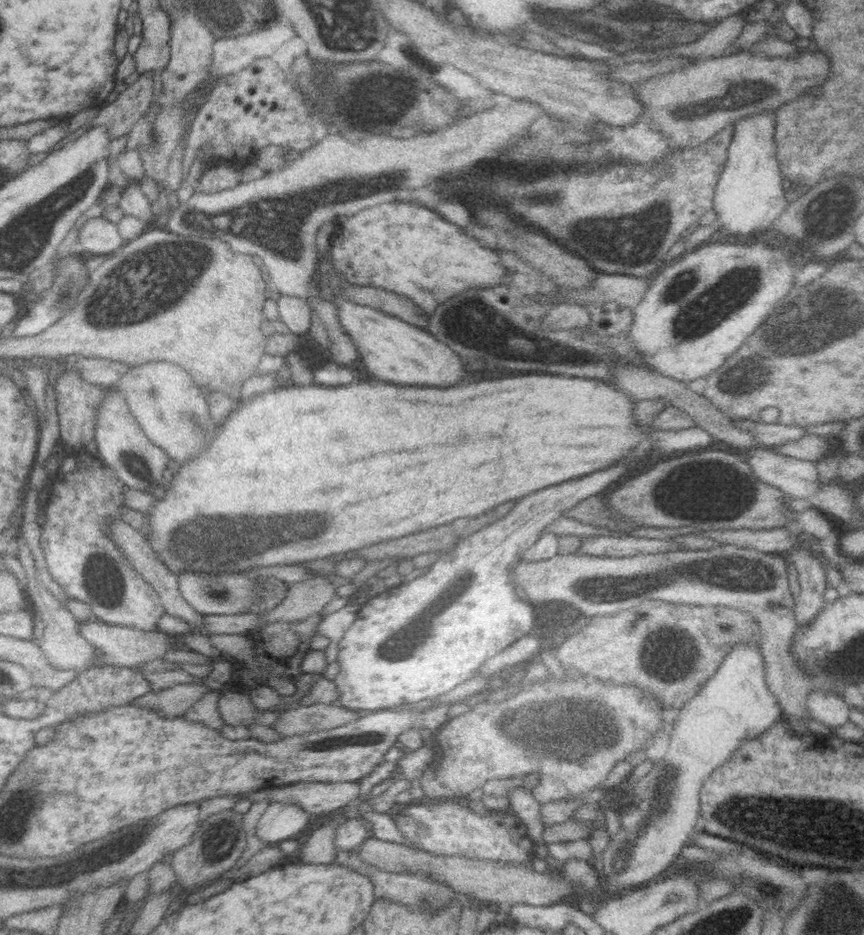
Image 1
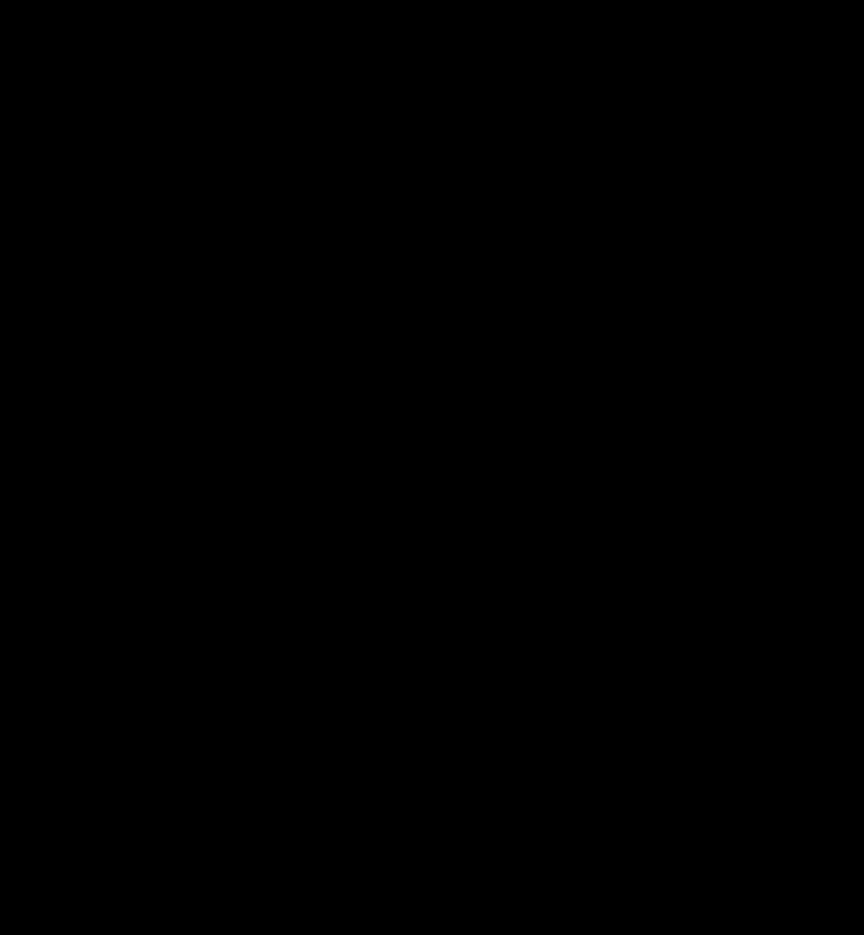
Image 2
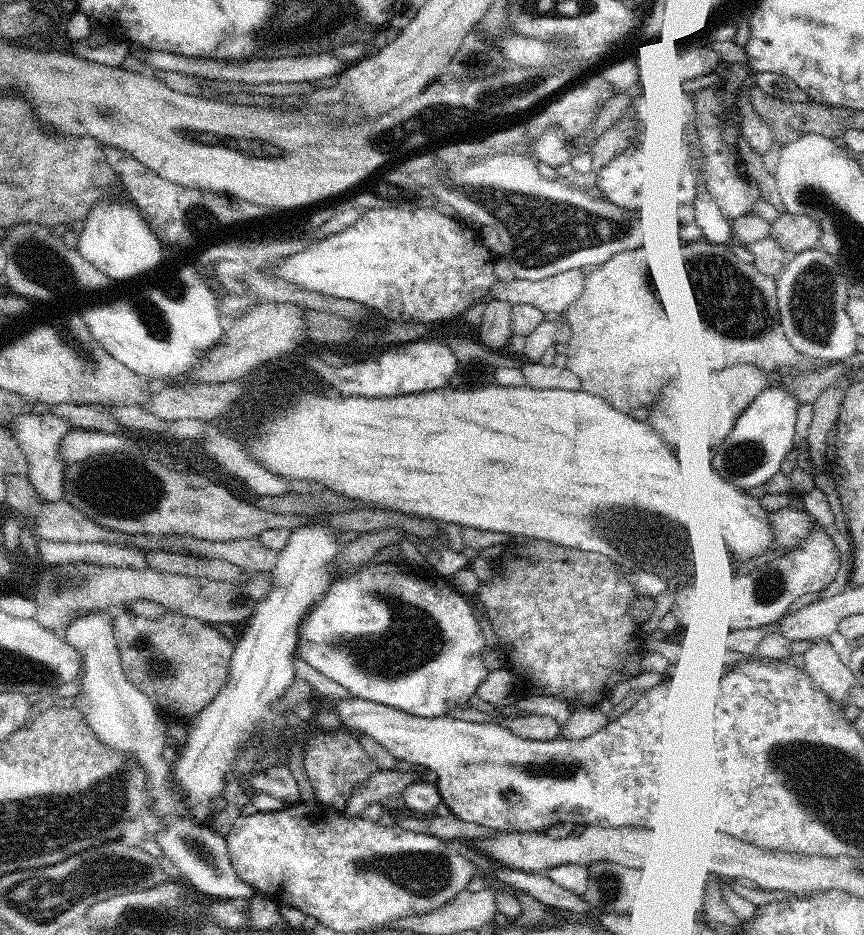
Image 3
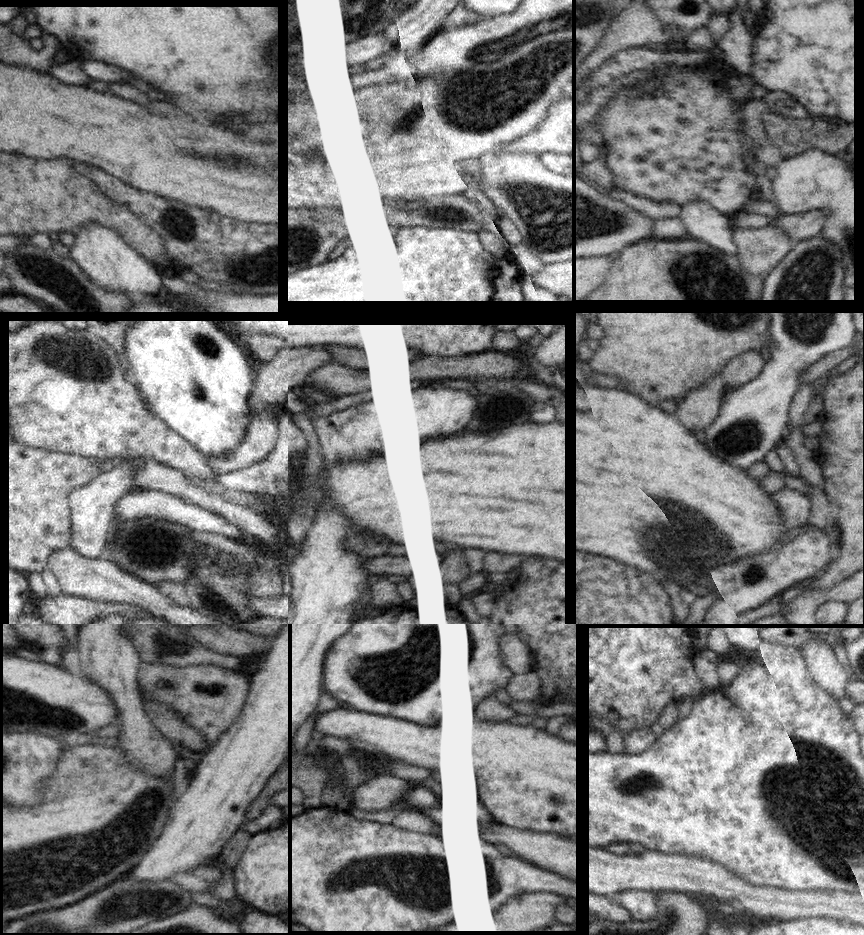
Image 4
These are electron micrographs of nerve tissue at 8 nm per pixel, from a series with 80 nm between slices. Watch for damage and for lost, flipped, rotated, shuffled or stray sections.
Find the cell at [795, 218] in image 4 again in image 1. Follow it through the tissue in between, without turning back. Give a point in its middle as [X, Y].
[98, 236]

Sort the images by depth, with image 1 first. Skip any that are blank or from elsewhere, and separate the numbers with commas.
1, 3, 4

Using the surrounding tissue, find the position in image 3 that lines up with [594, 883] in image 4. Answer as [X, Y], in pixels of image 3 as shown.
[533, 871]

